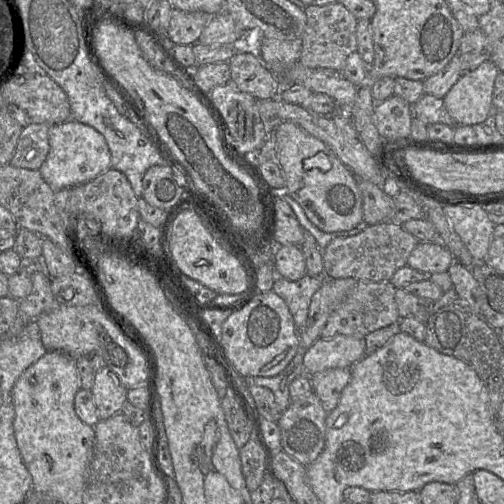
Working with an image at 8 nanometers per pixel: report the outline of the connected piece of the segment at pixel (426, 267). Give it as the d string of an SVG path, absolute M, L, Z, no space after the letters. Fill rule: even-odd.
M419 241L411 251L407 265L423 272L445 272L455 261L440 241Z

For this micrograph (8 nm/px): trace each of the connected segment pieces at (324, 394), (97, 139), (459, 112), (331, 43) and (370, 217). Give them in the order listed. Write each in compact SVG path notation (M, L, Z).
M333 368L310 375L312 391L329 413L335 409L340 395L351 378L351 368Z
M73 119L50 127L49 147L39 172L54 191L86 183L111 167L111 154L104 137L94 128Z
M491 61L464 72L443 97L449 115L457 125L484 122L493 113L493 90L500 70Z
M341 3L323 6L307 5L304 9L306 25L301 36L299 62L308 68L343 69L348 56L357 51L358 19Z
M358 180L362 201L363 221L367 225L390 220L393 213L393 197L388 196L381 187L368 181Z

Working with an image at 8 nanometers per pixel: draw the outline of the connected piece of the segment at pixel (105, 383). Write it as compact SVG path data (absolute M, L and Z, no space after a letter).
M107 366L95 372L91 392L99 421L121 413L123 405L127 402L127 390Z

